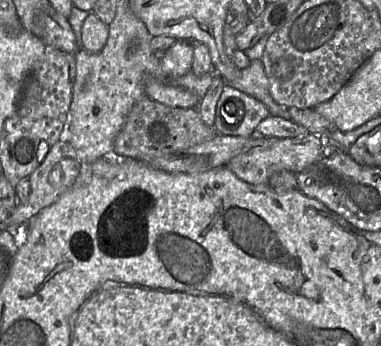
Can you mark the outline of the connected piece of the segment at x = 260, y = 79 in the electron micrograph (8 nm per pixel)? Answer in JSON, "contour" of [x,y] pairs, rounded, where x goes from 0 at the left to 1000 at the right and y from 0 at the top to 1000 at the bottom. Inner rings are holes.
{"contour":[[[682,171],[656,173],[648,197],[627,205],[627,217],[606,231],[588,231],[591,246],[606,249],[688,295],[711,335],[759,347],[756,309],[717,289],[706,263],[706,237]]]}

